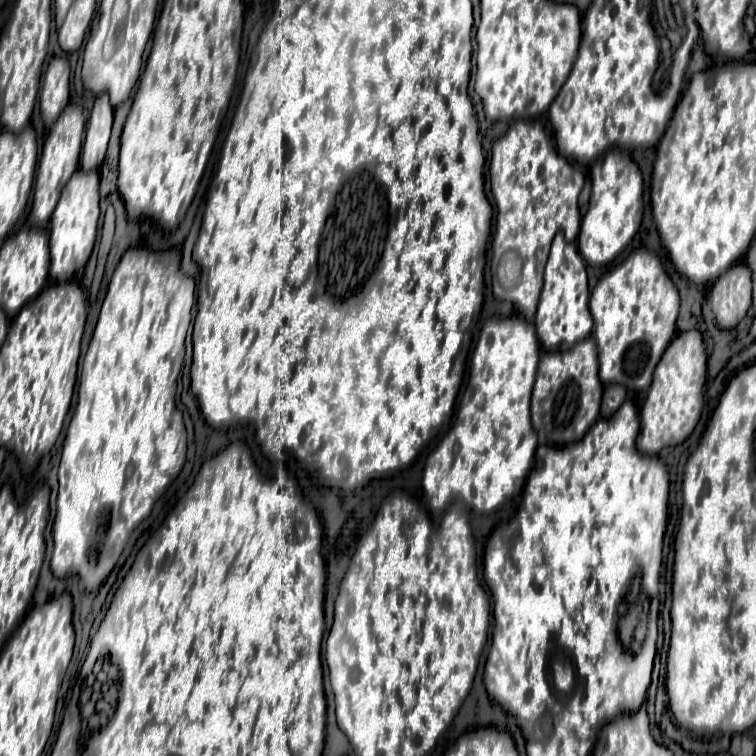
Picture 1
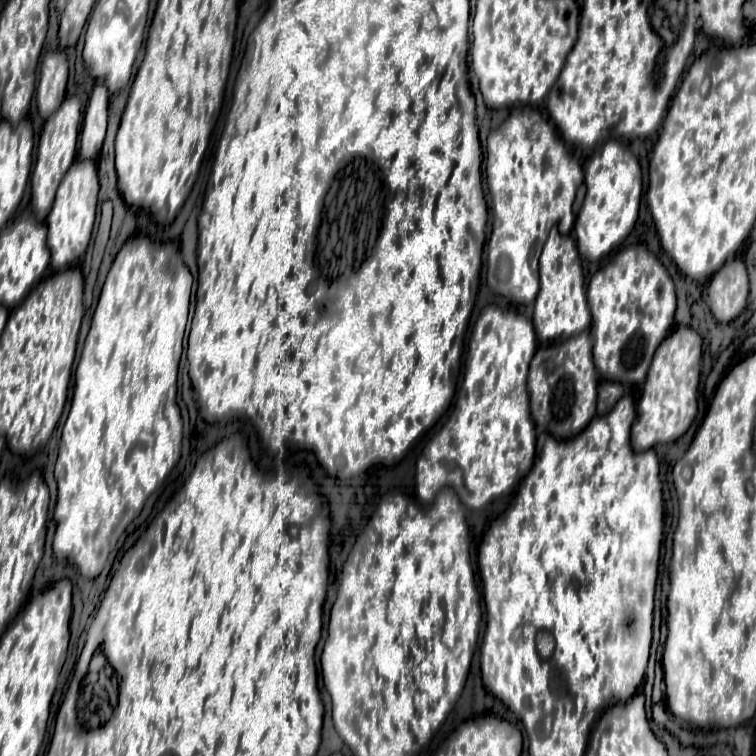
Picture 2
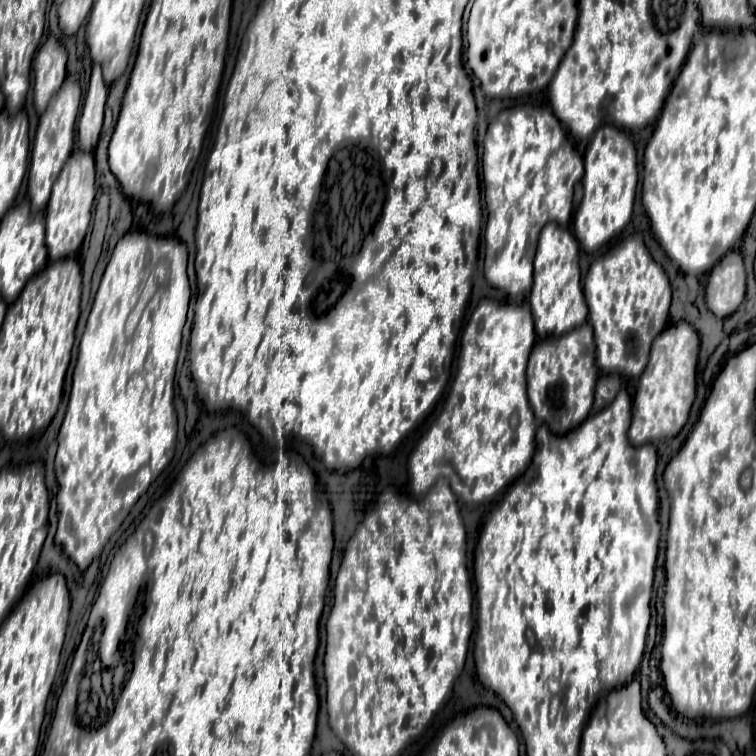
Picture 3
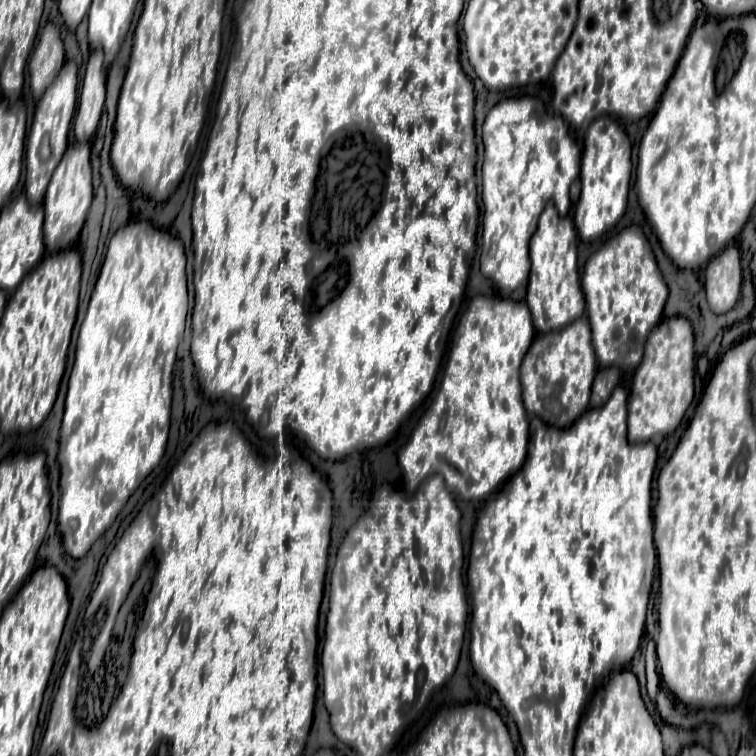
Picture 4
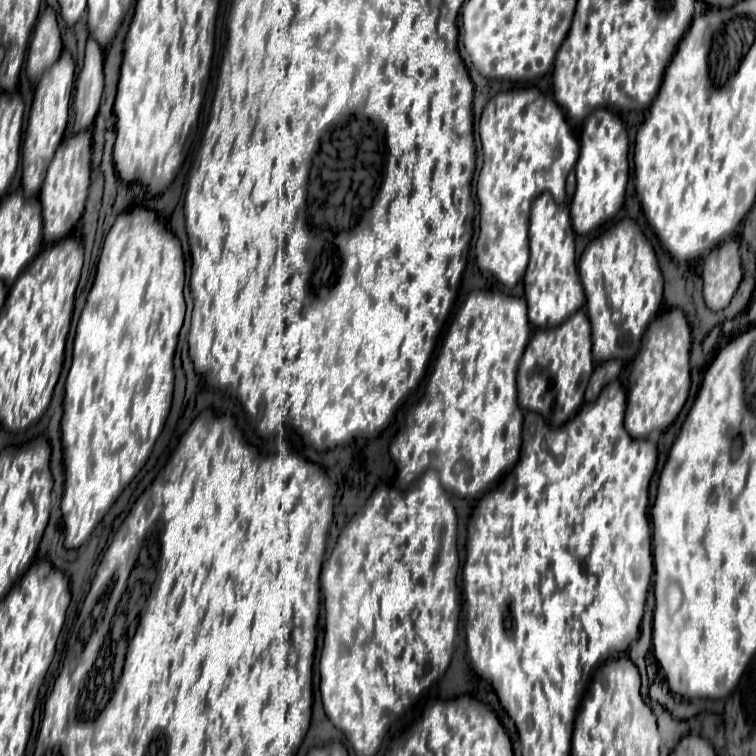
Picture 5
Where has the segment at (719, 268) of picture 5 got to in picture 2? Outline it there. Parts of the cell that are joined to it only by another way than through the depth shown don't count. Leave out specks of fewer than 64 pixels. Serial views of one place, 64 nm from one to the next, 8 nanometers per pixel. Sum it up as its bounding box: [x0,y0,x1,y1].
[708,256,748,322]

